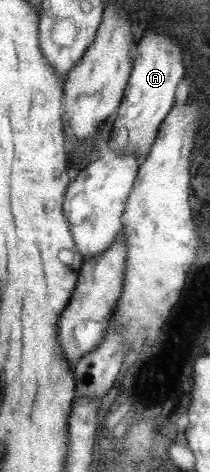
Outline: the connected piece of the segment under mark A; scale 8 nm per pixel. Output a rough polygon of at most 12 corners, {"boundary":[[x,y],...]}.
{"boundary":[[156,30],[135,44],[106,149],[142,162],[173,110],[180,46]]}

